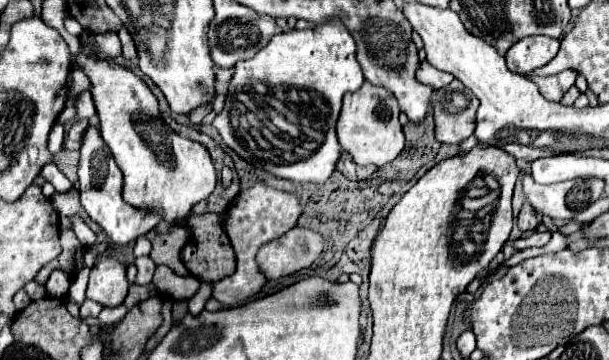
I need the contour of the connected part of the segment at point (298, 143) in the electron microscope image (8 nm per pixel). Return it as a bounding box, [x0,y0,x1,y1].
[213,18,365,184]

